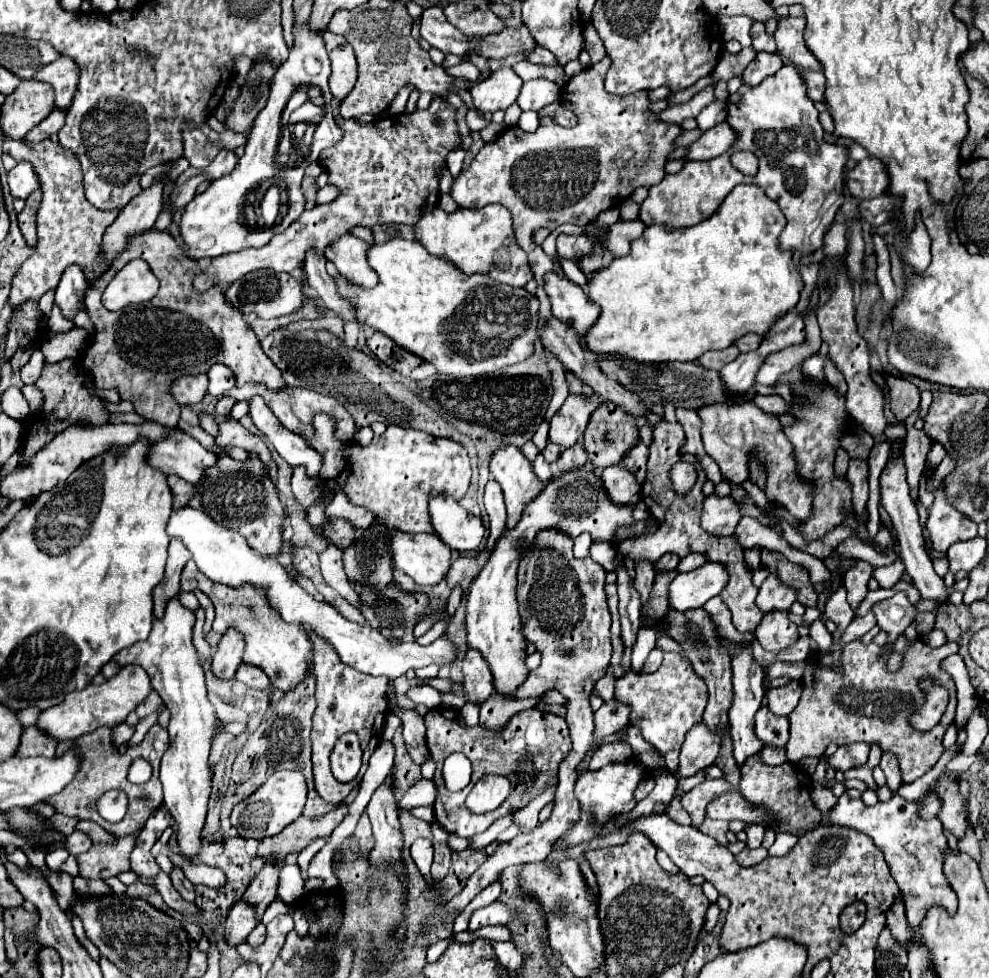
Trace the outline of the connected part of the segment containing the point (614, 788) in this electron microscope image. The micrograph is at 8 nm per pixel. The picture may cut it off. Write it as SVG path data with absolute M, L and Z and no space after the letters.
M626 760L626 762L608 764L596 772L590 772L590 776L580 776L576 782L576 796L582 804L582 820L572 828L572 832L564 840L560 840L556 844L556 850L574 846L580 842L588 842L590 838L594 838L594 828L590 824L592 820L596 824L602 824L614 812L630 812L634 808L634 790L638 786L638 782L644 778L644 774L646 774L646 766L640 760L638 760L638 764L634 760Z

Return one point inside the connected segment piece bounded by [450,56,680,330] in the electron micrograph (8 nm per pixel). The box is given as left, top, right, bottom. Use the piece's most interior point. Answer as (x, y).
(617, 146)

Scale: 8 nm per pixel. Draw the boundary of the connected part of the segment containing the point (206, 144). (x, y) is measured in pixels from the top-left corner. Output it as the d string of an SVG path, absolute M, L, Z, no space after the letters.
M182 124L182 140L184 140L184 156L194 168L208 166L216 152L228 148L235 151L239 146L244 146L247 136L236 134L230 130L214 132L208 124L202 124L202 128L192 128L192 124Z

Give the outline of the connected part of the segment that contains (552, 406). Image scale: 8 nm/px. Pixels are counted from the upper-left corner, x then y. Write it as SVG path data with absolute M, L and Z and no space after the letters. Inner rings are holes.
M545 349L545 358L551 369L551 384L554 394L545 414L545 420L549 423L554 414L560 409L569 395L568 385L562 363L549 351Z

